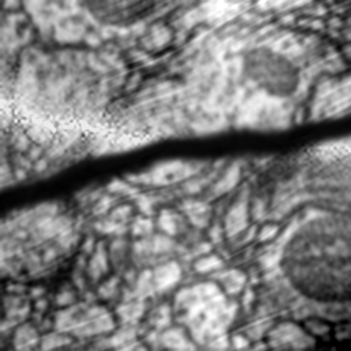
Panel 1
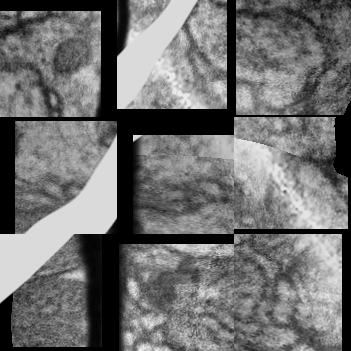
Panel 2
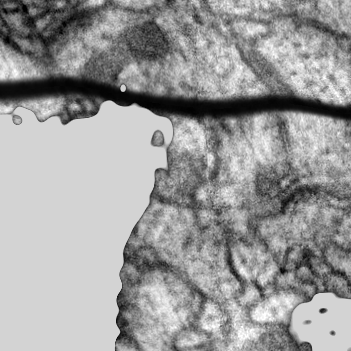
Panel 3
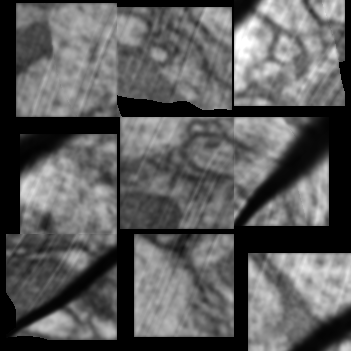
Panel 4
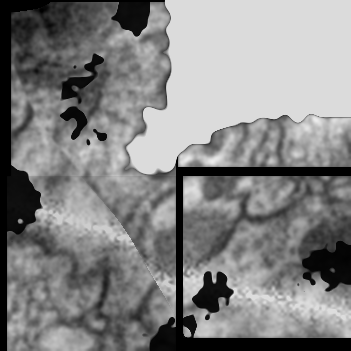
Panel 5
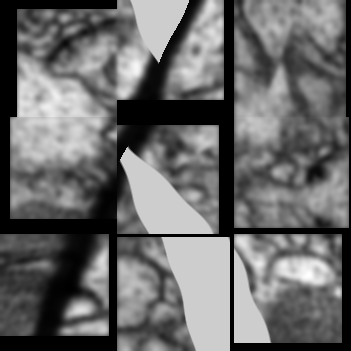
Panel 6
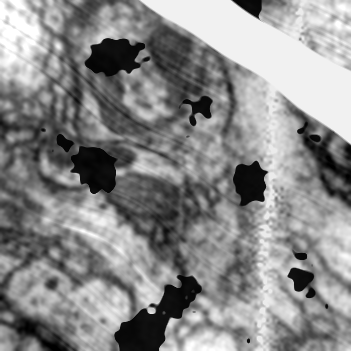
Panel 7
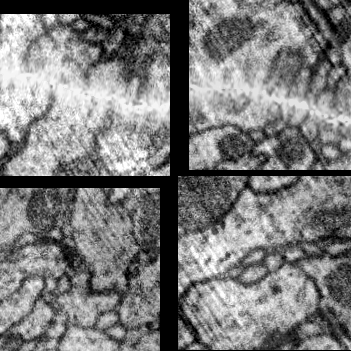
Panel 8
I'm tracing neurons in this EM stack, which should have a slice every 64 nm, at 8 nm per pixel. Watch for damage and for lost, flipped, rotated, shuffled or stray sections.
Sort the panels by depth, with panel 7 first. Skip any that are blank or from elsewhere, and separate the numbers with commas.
7, 8, 5, 3, 4, 6, 1, 2

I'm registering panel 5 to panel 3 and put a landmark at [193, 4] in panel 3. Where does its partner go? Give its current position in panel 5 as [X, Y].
[137, 52]

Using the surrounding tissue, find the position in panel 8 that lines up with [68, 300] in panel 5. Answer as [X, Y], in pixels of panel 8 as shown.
[86, 305]

